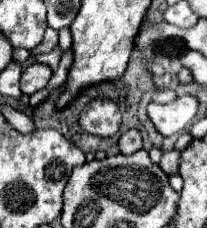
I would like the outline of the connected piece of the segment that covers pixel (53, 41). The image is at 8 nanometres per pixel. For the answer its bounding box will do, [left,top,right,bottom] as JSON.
[30,28,58,55]

